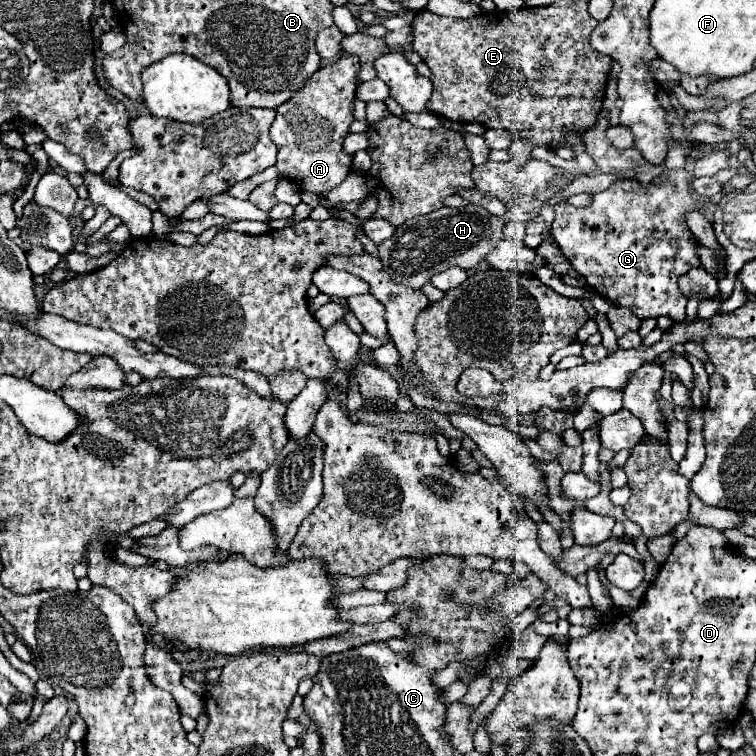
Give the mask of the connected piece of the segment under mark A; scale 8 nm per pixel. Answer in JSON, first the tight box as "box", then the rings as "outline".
{"box":[271,56,359,194],"outline":[[[341,56],[339,62],[319,68],[319,72],[311,80],[307,80],[307,84],[297,92],[297,96],[293,96],[285,104],[281,104],[281,108],[276,109],[275,122],[271,124],[271,140],[279,148],[277,168],[283,178],[293,180],[303,190],[323,194],[333,186],[337,186],[339,182],[343,182],[343,178],[351,170],[351,156],[343,152],[343,138],[347,136],[349,124],[353,122],[351,112],[353,112],[353,100],[357,88],[357,80],[355,80],[357,72],[359,72],[357,56]]]}

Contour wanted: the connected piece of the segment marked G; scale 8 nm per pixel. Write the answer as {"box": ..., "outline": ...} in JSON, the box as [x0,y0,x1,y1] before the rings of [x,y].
{"box":[551,170,705,322],"outline":[[[667,170],[659,178],[661,182],[651,182],[649,186],[643,186],[639,180],[617,180],[607,190],[595,194],[591,206],[587,208],[575,208],[565,202],[555,204],[555,222],[551,234],[573,268],[583,274],[593,290],[597,290],[611,304],[629,308],[641,320],[669,316],[679,322],[685,320],[687,304],[685,294],[679,290],[679,278],[691,268],[701,266],[701,260],[697,260],[699,242],[685,224],[685,216],[693,210],[701,210],[705,204],[691,190],[693,174],[689,170]]]}

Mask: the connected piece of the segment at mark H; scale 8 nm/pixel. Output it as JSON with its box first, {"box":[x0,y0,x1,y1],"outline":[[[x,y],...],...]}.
{"box":[379,204,503,288],"outline":[[[469,204],[465,208],[439,208],[427,216],[417,216],[405,220],[405,224],[395,228],[393,238],[379,246],[379,256],[385,272],[397,284],[411,288],[421,288],[437,272],[451,266],[463,270],[475,268],[489,250],[493,250],[503,238],[503,222],[489,214],[485,208]]]}

